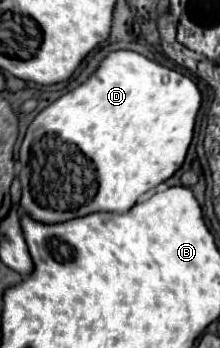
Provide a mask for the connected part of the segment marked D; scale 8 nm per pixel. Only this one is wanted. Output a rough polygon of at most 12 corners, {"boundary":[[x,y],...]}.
{"boundary":[[114,51],[16,161],[48,225],[130,211],[180,167],[190,75]]}

